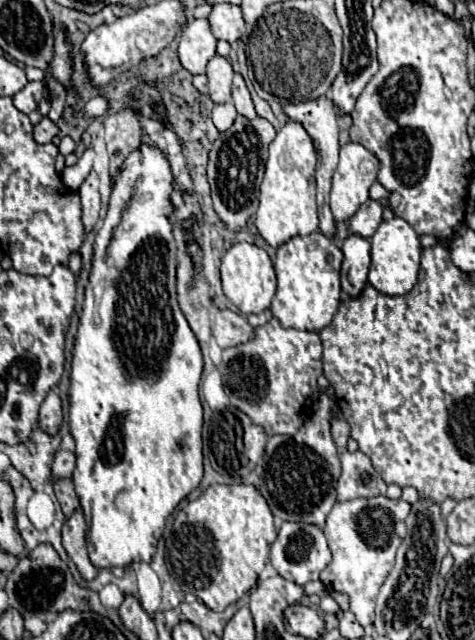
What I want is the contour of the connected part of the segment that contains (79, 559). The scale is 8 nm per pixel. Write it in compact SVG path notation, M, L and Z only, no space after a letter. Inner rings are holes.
M77 509L73 513L73 517L69 517L63 525L63 547L69 555L69 559L77 565L81 577L85 581L93 581L97 575L97 569L89 561L89 555L85 549L85 531L87 531L87 523L83 519L81 509Z

